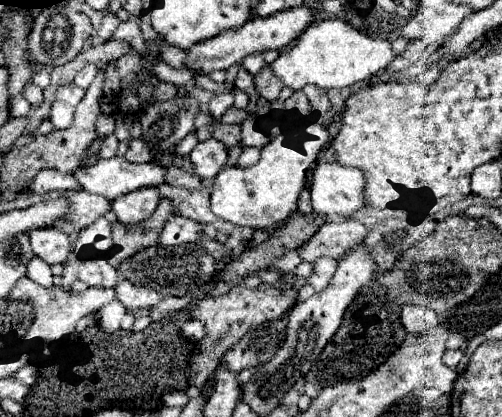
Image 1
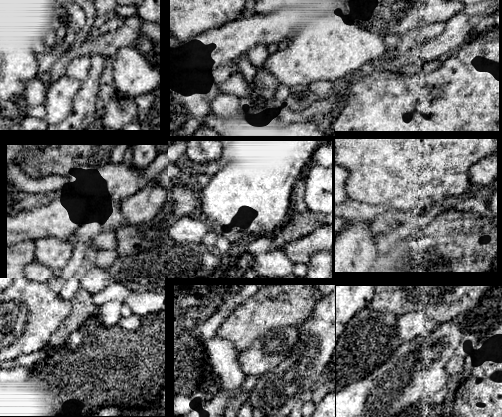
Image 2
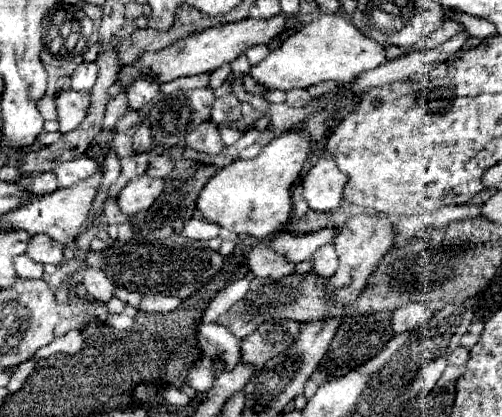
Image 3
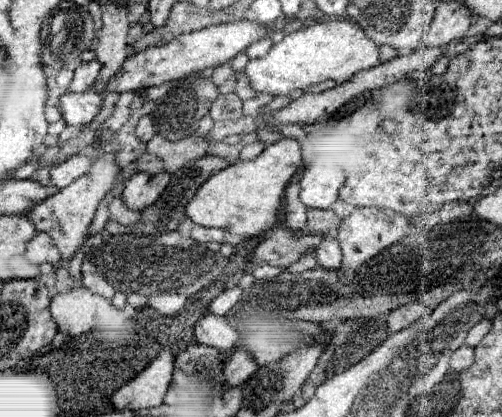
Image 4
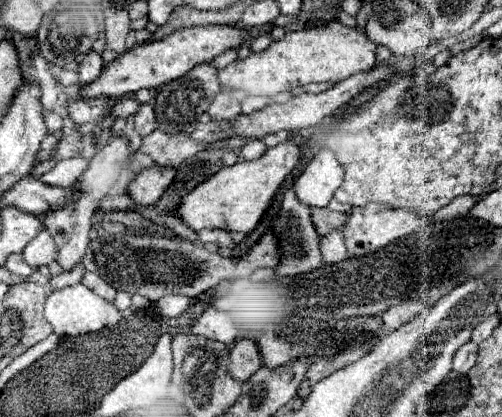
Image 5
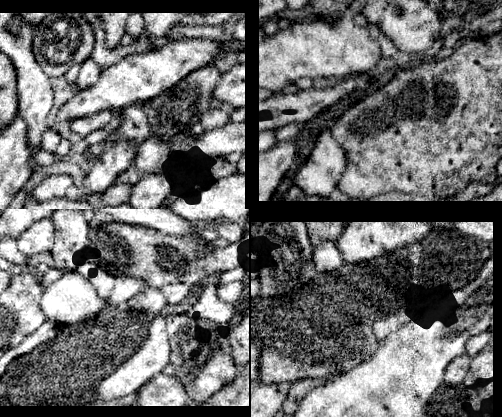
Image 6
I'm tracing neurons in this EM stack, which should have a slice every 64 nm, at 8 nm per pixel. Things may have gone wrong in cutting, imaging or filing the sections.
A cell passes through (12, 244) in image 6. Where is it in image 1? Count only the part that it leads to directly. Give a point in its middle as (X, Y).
(40, 273)

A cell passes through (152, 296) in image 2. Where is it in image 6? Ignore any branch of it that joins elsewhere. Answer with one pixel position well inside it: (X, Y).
(175, 293)

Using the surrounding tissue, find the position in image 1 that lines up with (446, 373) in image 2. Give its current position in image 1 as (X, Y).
(445, 366)

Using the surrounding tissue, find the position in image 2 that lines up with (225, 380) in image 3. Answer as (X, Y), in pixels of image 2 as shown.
(231, 387)

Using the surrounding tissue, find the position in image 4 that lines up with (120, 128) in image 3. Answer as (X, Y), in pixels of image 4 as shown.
(120, 128)

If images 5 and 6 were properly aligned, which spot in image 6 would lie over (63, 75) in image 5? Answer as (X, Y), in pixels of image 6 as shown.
(57, 87)

